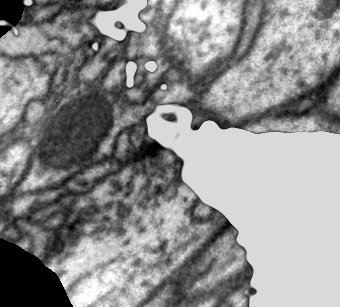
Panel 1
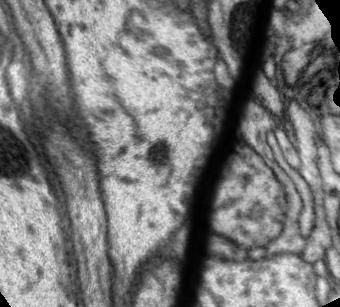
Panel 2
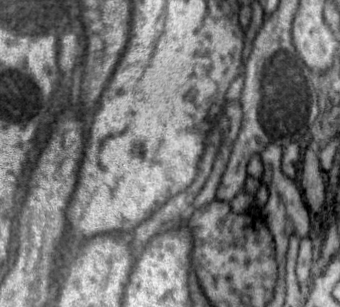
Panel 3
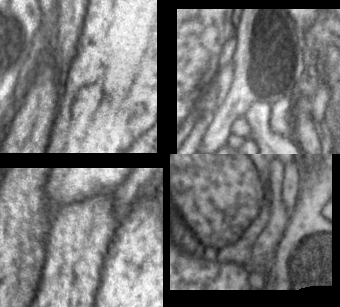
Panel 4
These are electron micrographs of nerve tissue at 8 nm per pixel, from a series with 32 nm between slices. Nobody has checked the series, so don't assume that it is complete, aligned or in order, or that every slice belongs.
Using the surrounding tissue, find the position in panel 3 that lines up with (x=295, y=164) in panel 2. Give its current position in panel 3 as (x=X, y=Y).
(x=301, y=275)

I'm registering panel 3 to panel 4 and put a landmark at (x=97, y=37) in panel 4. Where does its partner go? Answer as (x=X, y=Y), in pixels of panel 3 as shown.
(x=127, y=85)

